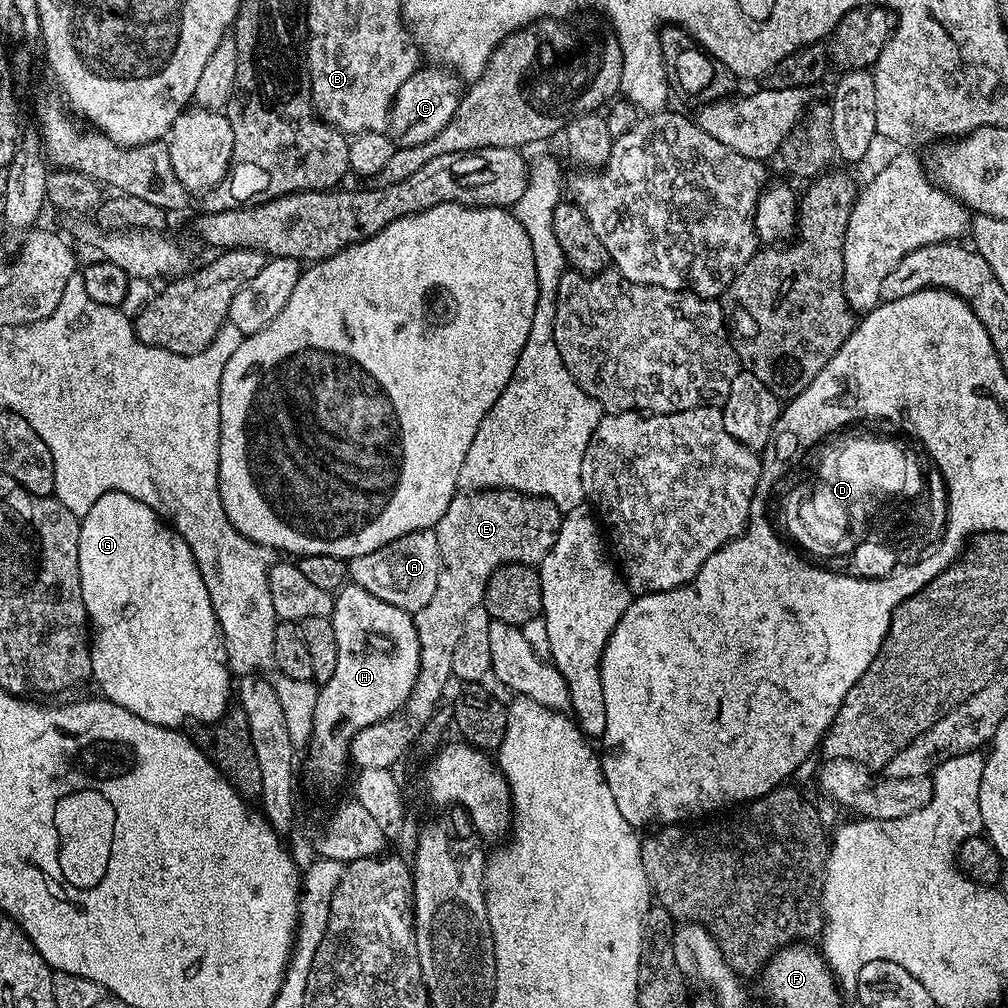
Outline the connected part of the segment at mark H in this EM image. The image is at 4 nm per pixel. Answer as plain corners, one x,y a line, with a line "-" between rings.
349,582
335,593
330,619
334,638
338,638
338,663
330,682
319,685
317,706
322,712
332,712
334,726
336,720
344,720
345,726
354,722
366,725
397,715
410,698
420,673
420,647
413,613
390,606
390,602
382,602
382,598
374,598
374,594
366,594
362,586

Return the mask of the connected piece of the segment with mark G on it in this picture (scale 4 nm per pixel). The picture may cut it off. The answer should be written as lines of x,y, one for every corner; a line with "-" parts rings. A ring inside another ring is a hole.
107,492
90,506
90,510
80,522
80,541
78,542
78,566
82,582
82,602
88,611
90,625
90,647
92,649
93,681
100,683
103,699
114,702
134,714
138,718
146,718
146,722
154,722
158,726
179,729
183,720
197,720
200,726
215,724
229,711
228,699
234,696
234,673
228,666
228,655
224,649
224,636
220,632
220,623
214,614
214,606
210,602
210,590
206,590
206,582
202,582
202,574
196,569
194,554
186,546
177,532
156,515
150,506
130,498
121,492

